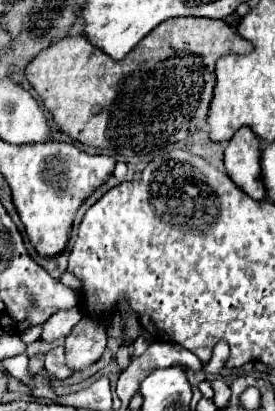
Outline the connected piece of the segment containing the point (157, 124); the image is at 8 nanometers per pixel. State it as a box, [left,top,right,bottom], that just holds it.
[26,17,254,155]

